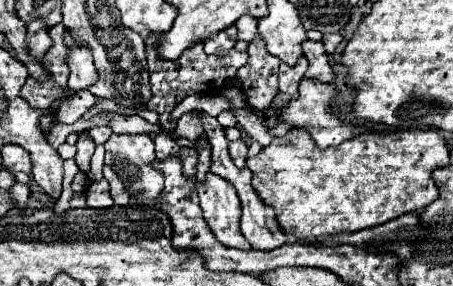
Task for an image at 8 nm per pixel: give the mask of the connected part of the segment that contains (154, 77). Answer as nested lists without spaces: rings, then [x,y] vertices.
[[[151,34],[145,39],[145,47],[147,47],[145,49],[147,51],[147,65],[149,65],[149,73],[151,73],[151,91],[153,91],[153,97],[147,103],[147,109],[159,113],[160,125],[168,132],[173,131],[177,125],[177,122],[170,120],[169,116],[173,107],[179,103],[177,99],[183,99],[183,97],[195,93],[203,93],[203,91],[223,89],[227,85],[227,81],[233,79],[237,69],[247,61],[247,53],[239,53],[235,49],[227,51],[225,55],[207,55],[203,51],[201,41],[189,49],[185,49],[177,61],[163,61],[155,53],[155,34]]]

